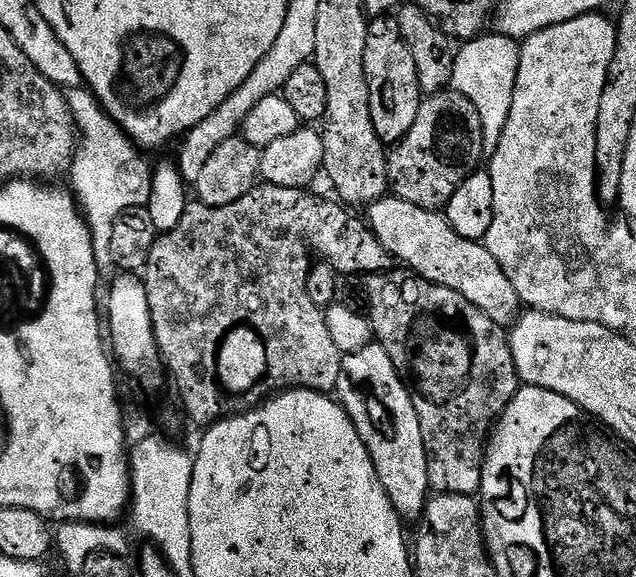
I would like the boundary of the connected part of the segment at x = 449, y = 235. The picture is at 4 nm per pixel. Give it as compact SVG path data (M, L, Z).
M397 197L378 199L369 204L368 211L368 226L380 245L384 245L399 264L405 265L415 275L459 291L465 299L472 301L472 305L487 313L519 310L516 289L512 289L512 281L508 281L496 257L488 253L485 242L460 237L445 214L420 209L420 205L412 205Z

